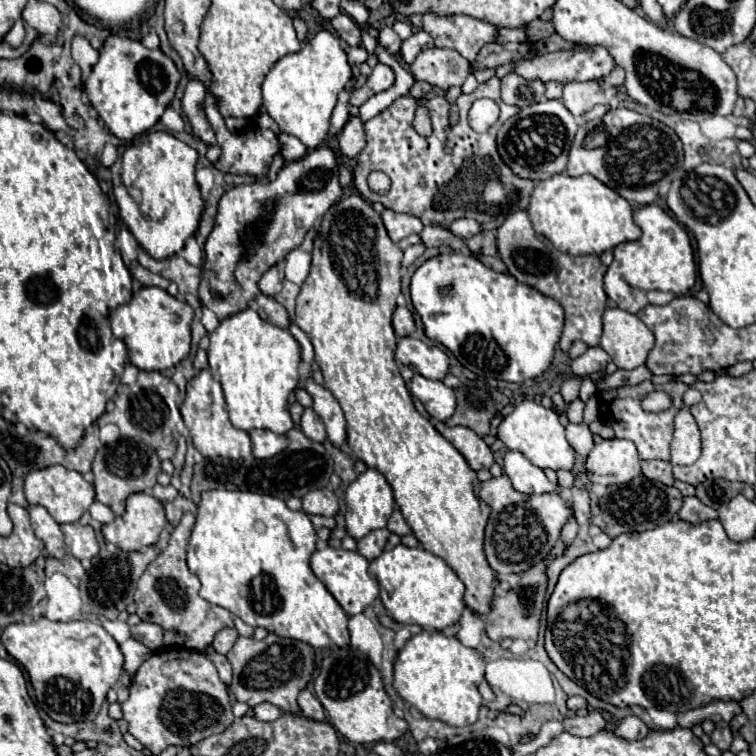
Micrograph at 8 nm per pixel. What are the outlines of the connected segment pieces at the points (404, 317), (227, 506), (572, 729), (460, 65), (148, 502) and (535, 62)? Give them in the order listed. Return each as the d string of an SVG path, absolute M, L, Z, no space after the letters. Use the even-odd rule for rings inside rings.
M398 306L396 312L394 312L394 316L392 316L392 326L394 326L394 332L396 332L398 338L410 336L416 330L412 312L406 306Z
M208 490L202 492L202 500L198 504L198 514L196 514L196 524L190 536L190 544L188 544L188 568L200 578L200 596L204 600L208 600L210 604L222 606L226 610L230 610L232 614L236 614L238 618L242 618L246 624L250 624L252 628L266 628L278 636L286 636L286 638L294 638L294 640L302 640L314 648L330 648L332 644L336 646L346 646L350 636L348 636L348 616L346 612L340 608L340 604L336 602L336 598L328 592L328 588L314 576L314 572L310 570L310 556L316 550L316 530L312 526L312 522L308 520L308 516L304 512L292 512L280 498L268 496L268 494L256 494L256 492L232 492L232 490Z
M594 710L584 718L580 718L580 716L564 718L562 724L564 724L564 730L572 736L592 736L604 728L604 718Z
M434 46L416 56L416 60L410 64L410 72L416 80L448 90L450 86L462 86L470 74L470 62L458 52Z
M140 492L126 500L126 512L122 516L116 516L114 522L102 526L102 536L120 550L134 552L156 544L164 526L166 516L162 502L152 494Z
M576 44L572 50L560 50L560 52L550 52L550 54L542 54L542 56L534 56L532 60L518 60L518 66L514 68L520 76L524 76L526 80L538 78L542 82L584 82L584 80L598 80L602 76L608 76L612 70L616 68L616 60L612 60L612 56L608 56L608 48L600 48L598 44L590 46L590 44Z

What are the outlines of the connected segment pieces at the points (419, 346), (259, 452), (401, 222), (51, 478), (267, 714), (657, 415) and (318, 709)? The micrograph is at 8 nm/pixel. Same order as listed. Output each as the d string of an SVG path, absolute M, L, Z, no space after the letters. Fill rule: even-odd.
M402 338L394 348L394 356L400 364L430 380L442 380L448 372L448 356L438 346L428 346L422 340Z
M250 430L248 432L254 444L254 456L256 458L268 458L268 456L276 456L276 452L282 452L288 446L286 436L282 434L274 434L270 430Z
M384 210L382 220L384 220L388 236L392 238L394 244L398 240L410 236L410 234L420 234L420 230L422 230L422 222L416 216L408 216L408 214L398 214L398 212L392 212L392 210Z
M48 466L42 470L34 470L24 480L24 492L28 504L42 504L58 524L80 520L82 512L90 508L94 502L94 488L88 484L80 472L68 470L64 466Z
M268 702L254 706L254 718L256 718L256 720L272 722L272 720L276 720L280 714L282 714L282 710L280 710L280 708L276 708L274 704L268 704Z
M650 380L636 384L636 386L622 386L622 388L610 388L604 392L598 392L598 402L600 402L600 418L604 424L612 426L616 432L616 438L626 438L636 442L638 454L642 460L650 458L660 458L660 460L670 460L670 442L672 442L672 432L674 432L674 416L682 406L682 396L690 386L684 382L668 382L668 386L656 386ZM662 390L670 394L672 406L662 412L646 412L642 408L642 400L646 394Z
M304 688L298 696L298 704L300 704L300 710L304 716L312 718L312 720L324 720L324 708L322 704Z

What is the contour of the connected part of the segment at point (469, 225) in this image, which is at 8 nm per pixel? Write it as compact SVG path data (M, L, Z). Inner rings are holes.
M460 218L460 220L452 222L450 230L452 230L456 236L460 236L460 238L464 238L464 240L466 240L466 238L470 238L470 236L478 234L478 232L482 230L482 226L480 226L480 222L476 222L476 220L470 220L470 218Z

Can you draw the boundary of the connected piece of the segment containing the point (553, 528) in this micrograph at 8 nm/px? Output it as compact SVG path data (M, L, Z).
M504 474L500 478L490 478L488 482L482 482L478 494L492 508L490 520L486 524L484 550L490 566L498 576L512 572L520 574L542 562L560 538L562 526L574 516L574 508L558 492L524 496L512 488L508 476Z

